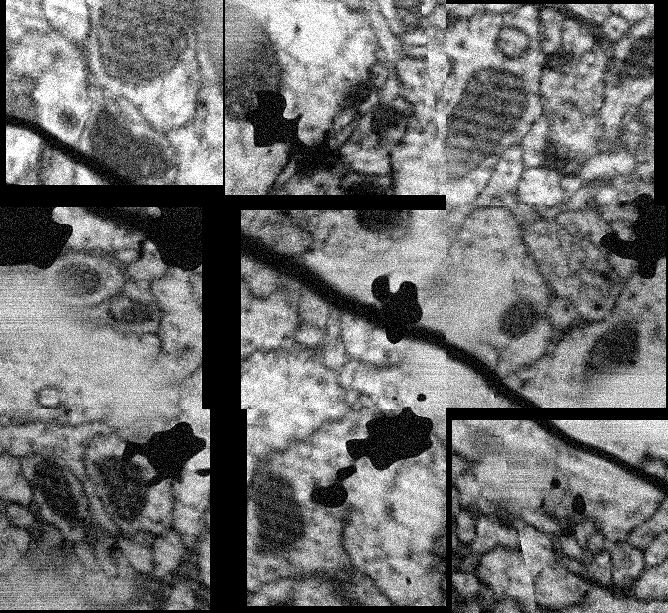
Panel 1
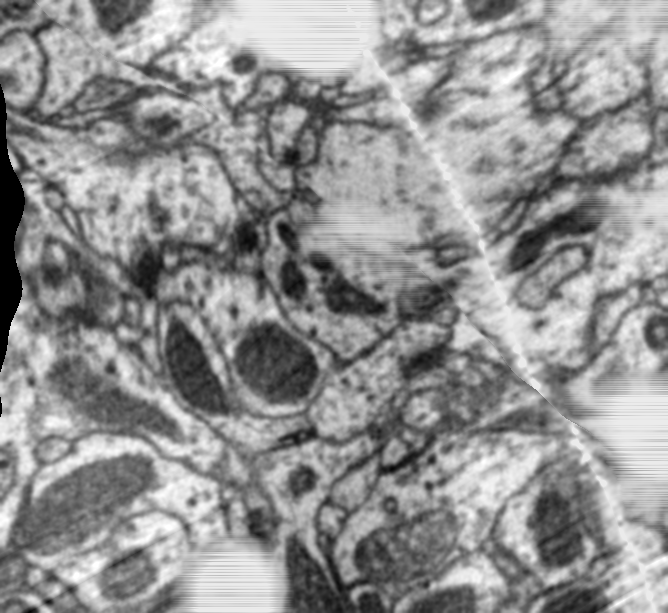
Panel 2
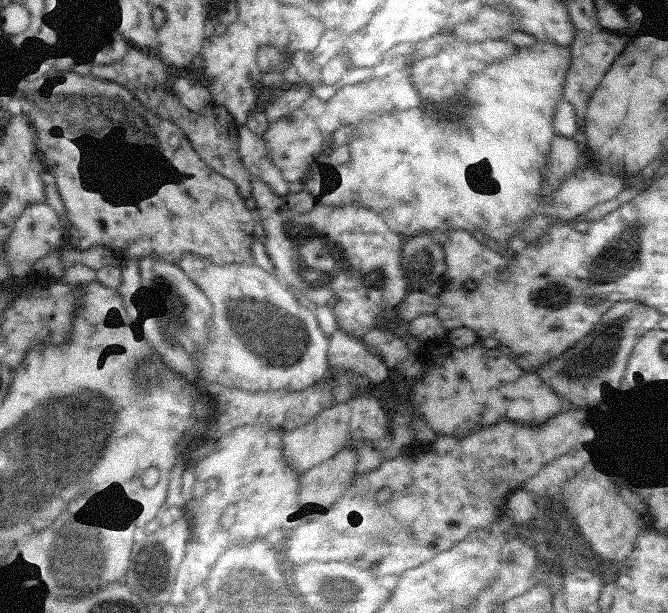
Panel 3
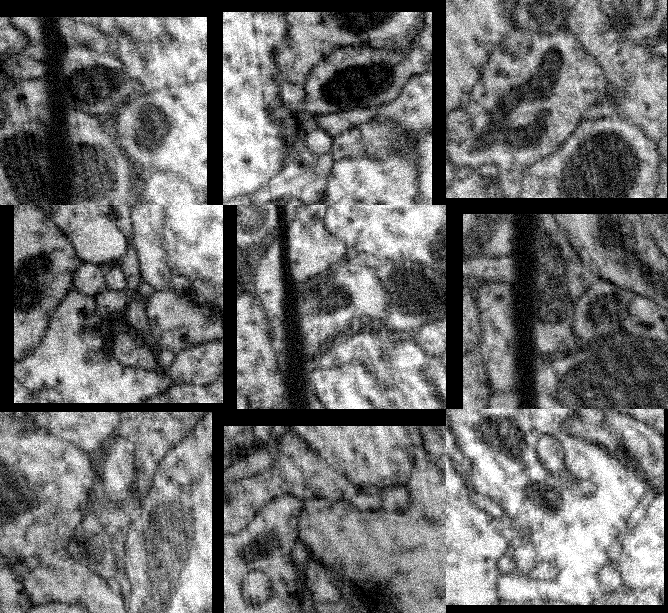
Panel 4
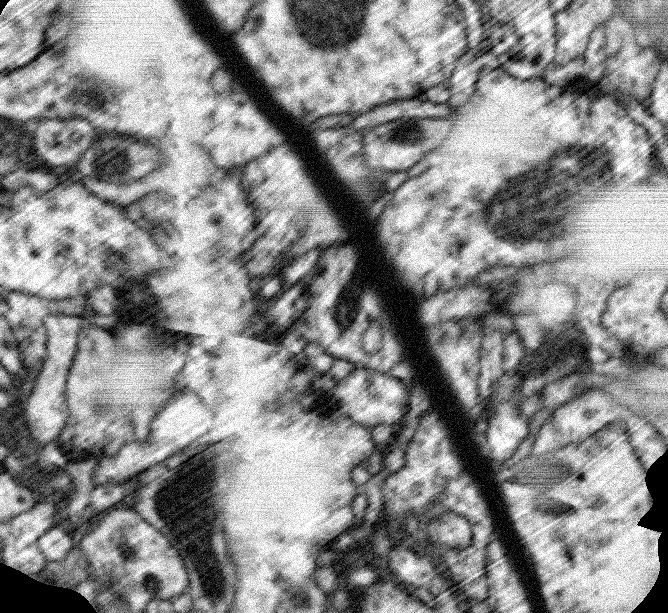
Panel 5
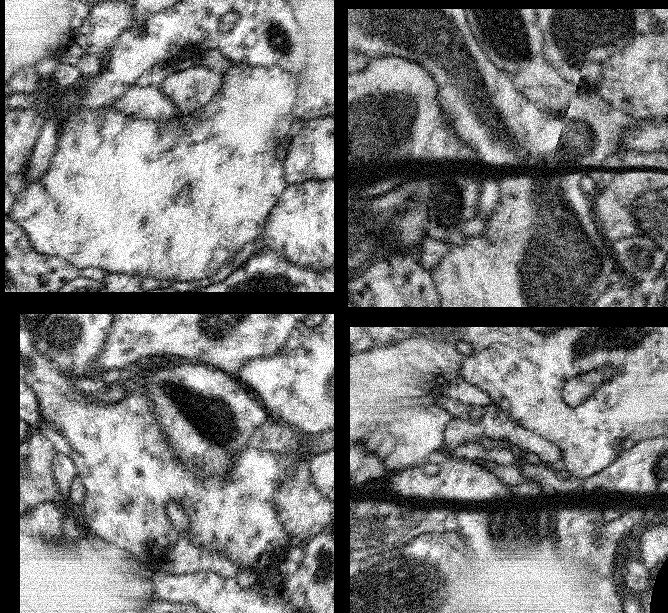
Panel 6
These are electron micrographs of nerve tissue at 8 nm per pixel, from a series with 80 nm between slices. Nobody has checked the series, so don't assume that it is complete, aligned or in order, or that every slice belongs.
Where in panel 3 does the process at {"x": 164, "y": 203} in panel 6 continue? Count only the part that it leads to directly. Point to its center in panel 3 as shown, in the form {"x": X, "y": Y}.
{"x": 450, "y": 165}

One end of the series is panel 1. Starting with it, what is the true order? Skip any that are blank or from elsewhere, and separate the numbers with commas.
1, 5, 3, 4, 2, 6

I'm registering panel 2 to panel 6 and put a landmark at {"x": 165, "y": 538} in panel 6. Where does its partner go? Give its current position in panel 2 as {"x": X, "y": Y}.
{"x": 149, "y": 233}

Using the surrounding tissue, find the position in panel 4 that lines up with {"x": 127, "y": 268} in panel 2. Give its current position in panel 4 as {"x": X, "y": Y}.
{"x": 281, "y": 145}

